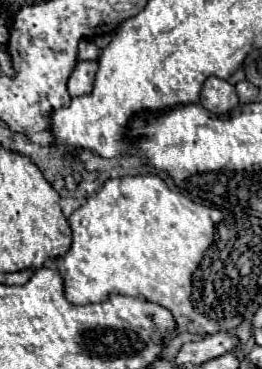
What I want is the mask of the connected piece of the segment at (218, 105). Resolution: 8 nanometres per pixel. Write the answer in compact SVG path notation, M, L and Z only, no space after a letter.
M208 77L202 93L200 93L200 105L216 115L224 115L238 107L238 95L234 85L220 77Z

